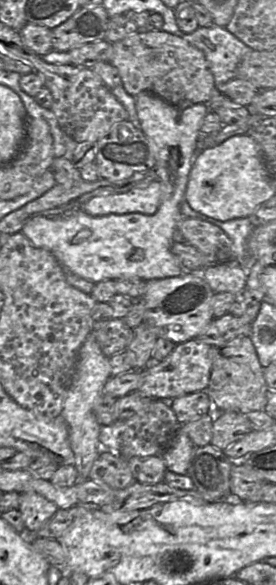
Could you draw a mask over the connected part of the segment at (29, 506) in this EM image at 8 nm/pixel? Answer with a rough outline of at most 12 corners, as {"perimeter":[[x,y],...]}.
{"perimeter":[[34,492],[20,493],[25,529],[36,532],[59,508]]}

